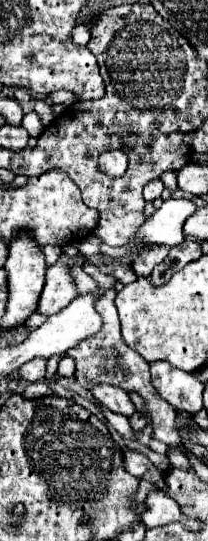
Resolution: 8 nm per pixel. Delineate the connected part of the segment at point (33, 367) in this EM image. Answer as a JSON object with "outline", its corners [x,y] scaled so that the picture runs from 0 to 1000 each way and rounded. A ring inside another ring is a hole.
{"outline":[[[173,660],[173,664],[154,664],[154,667],[125,667],[125,675],[106,675],[106,678],[87,682],[87,689],[96,689],[106,701],[125,701],[125,704],[144,704],[144,708],[192,704],[192,701],[212,697],[212,689],[221,689],[221,664]]]}

